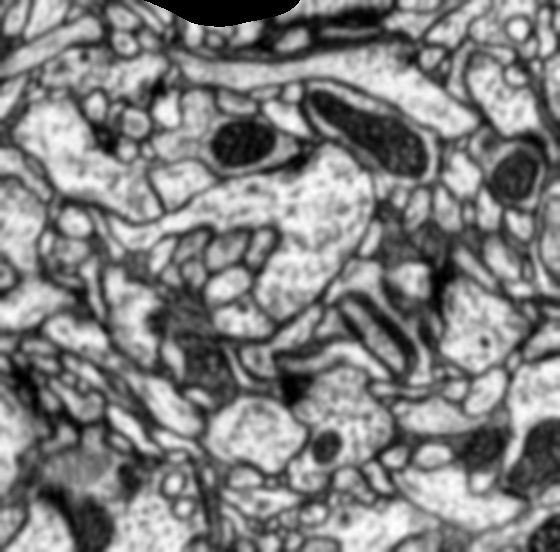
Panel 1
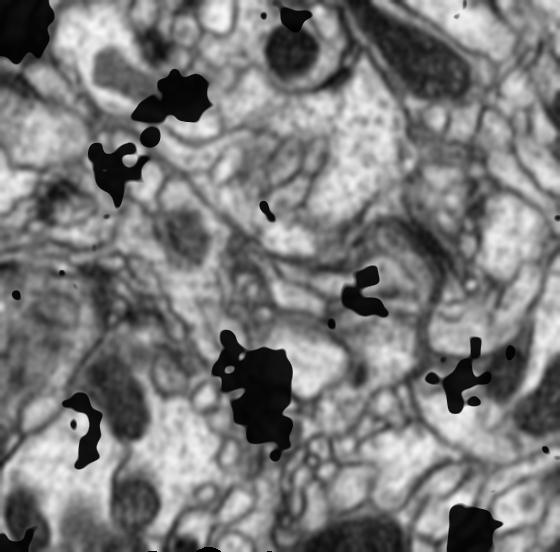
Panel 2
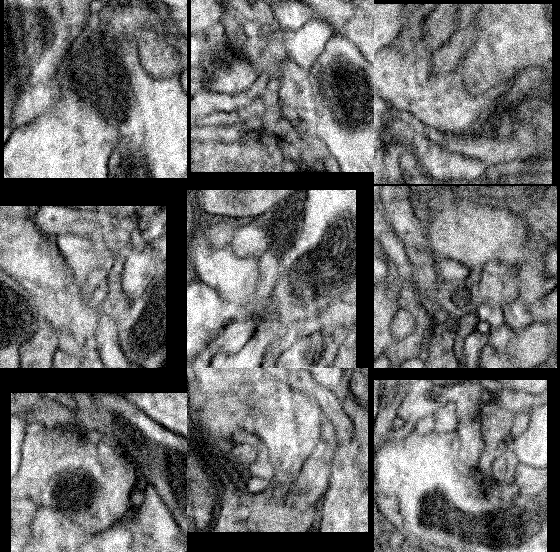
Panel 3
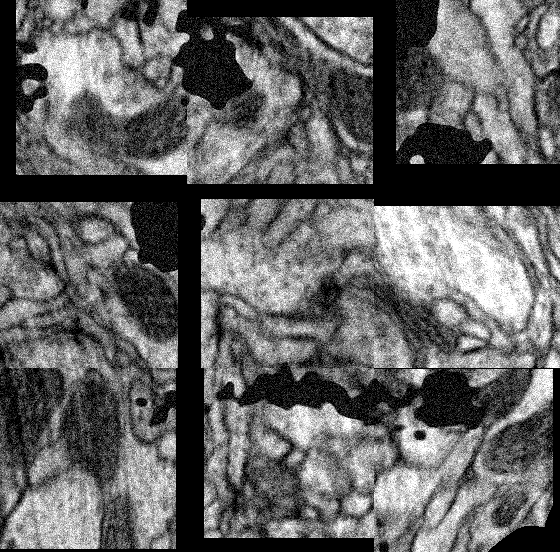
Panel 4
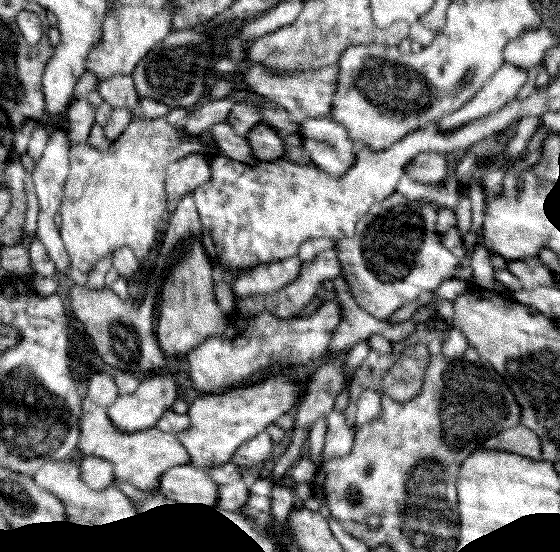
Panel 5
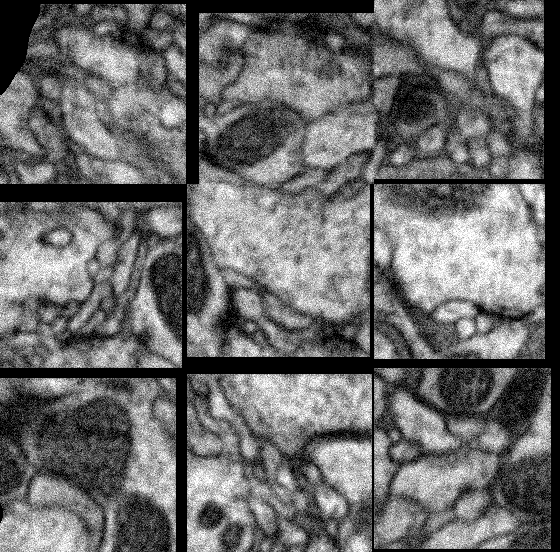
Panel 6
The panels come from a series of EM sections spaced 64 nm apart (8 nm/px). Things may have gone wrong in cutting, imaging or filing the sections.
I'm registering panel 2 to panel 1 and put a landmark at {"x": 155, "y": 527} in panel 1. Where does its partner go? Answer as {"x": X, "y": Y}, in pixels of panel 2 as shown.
{"x": 188, "y": 430}

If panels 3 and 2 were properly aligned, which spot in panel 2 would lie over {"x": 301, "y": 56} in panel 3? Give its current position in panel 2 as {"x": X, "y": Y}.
{"x": 139, "y": 193}

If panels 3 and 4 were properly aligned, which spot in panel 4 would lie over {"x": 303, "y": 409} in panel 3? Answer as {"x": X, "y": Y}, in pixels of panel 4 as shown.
{"x": 509, "y": 271}

